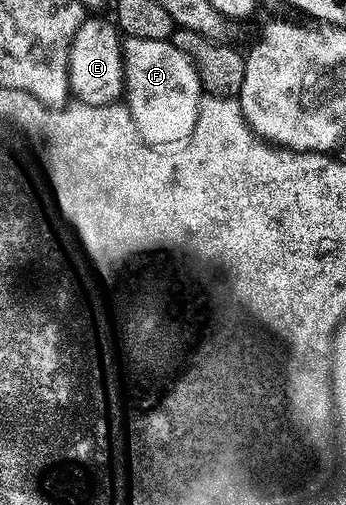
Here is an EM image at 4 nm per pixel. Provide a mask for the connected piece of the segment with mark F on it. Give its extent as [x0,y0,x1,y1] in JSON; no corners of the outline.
[122,37,204,147]

